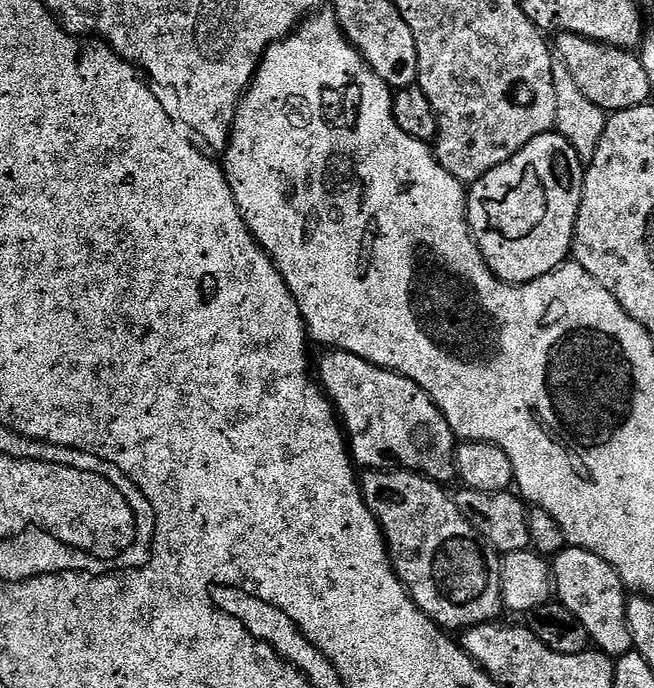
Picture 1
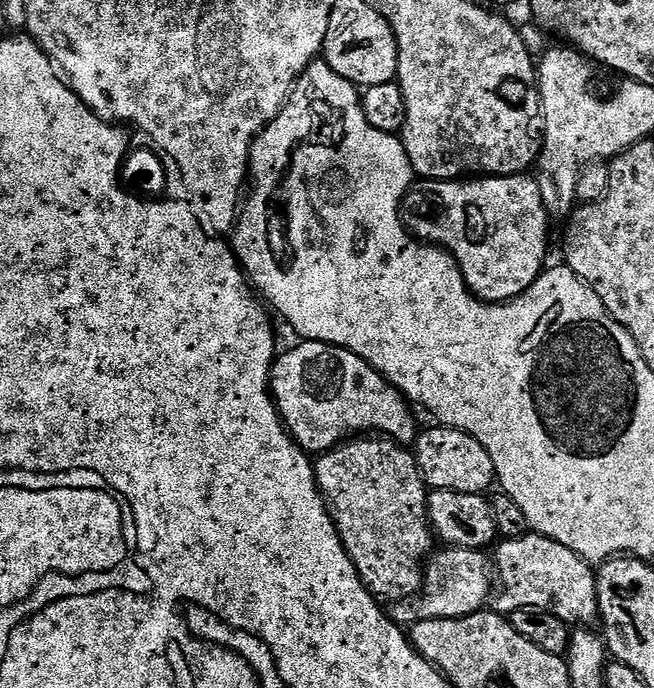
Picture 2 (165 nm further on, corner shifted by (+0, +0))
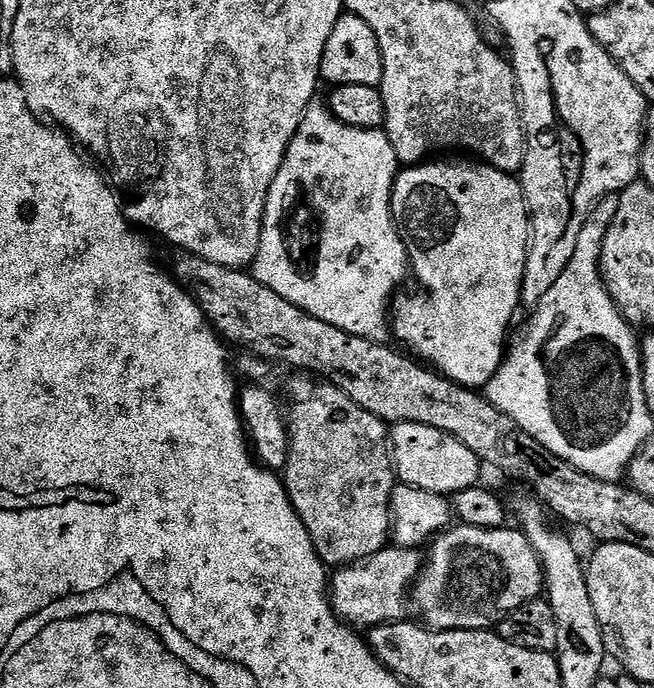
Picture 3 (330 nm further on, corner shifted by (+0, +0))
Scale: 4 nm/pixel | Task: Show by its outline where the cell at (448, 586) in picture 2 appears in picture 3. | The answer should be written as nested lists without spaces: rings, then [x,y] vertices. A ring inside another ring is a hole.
[[[389,546],[356,564],[335,569],[330,580],[332,610],[349,626],[371,630],[377,624],[395,624],[410,612],[410,593],[420,575],[422,556],[415,548]]]

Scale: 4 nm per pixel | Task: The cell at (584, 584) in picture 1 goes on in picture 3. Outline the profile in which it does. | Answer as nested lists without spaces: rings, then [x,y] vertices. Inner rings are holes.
[[[452,526],[431,541],[420,575],[410,593],[411,603],[420,611],[419,619],[435,632],[446,630],[478,630],[488,628],[526,602],[537,599],[545,591],[544,567],[523,531],[505,526],[498,530],[478,530]]]

